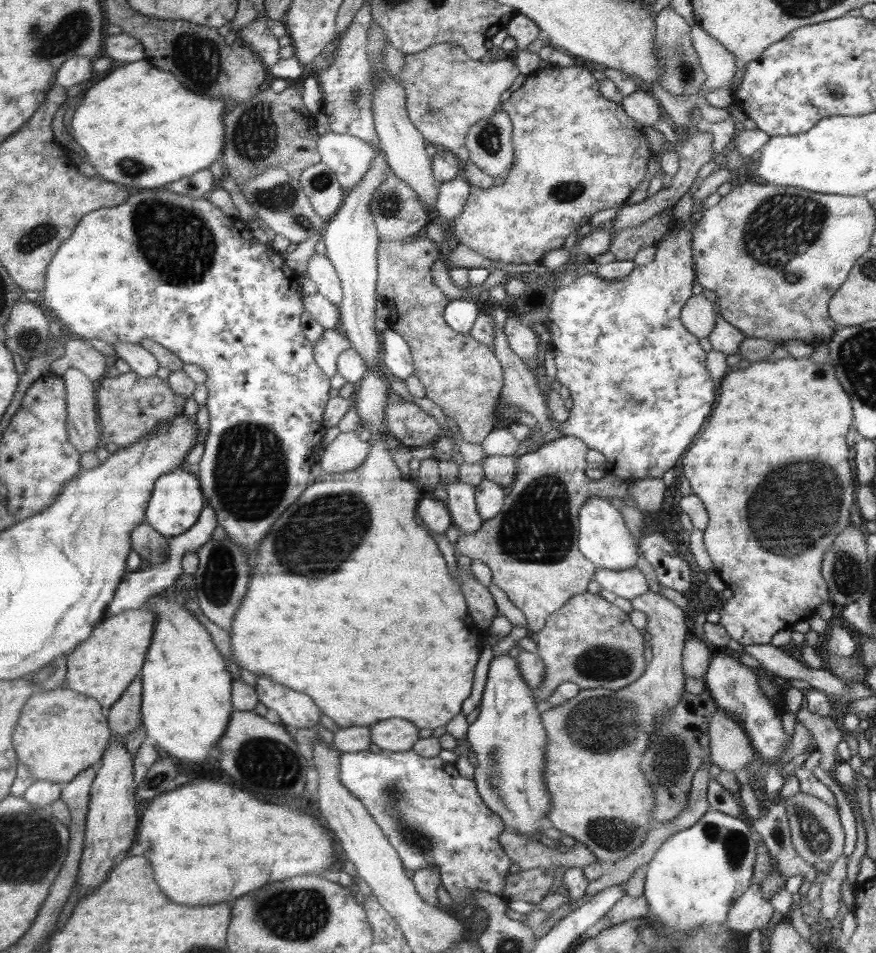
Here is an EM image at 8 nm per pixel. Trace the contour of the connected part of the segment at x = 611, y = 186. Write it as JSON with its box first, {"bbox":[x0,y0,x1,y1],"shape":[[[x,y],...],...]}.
{"bbox":[449,65,654,264],"shape":[[[558,65],[548,66],[544,69],[538,69],[528,75],[526,82],[514,90],[507,101],[501,103],[501,110],[504,110],[512,122],[512,146],[514,146],[514,160],[510,165],[510,171],[506,179],[500,185],[490,185],[486,189],[471,185],[470,194],[466,197],[464,209],[456,219],[449,223],[455,238],[468,248],[475,250],[494,262],[503,262],[506,264],[539,264],[542,257],[550,250],[562,248],[566,237],[574,231],[578,222],[584,215],[590,215],[607,208],[614,208],[625,204],[626,199],[632,194],[635,188],[645,179],[649,158],[654,155],[651,150],[651,144],[644,136],[642,129],[636,128],[635,120],[632,120],[622,108],[622,105],[604,98],[599,89],[598,74],[592,74],[586,66],[562,68]]]}

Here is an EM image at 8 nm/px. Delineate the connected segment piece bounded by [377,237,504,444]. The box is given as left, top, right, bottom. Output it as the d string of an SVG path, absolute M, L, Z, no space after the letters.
M416 237L411 243L403 240L392 242L379 242L377 248L377 294L390 308L390 329L398 332L403 340L410 345L413 356L414 376L422 381L425 388L425 398L428 398L442 409L448 416L458 432L460 438L468 444L481 444L495 428L495 407L499 399L503 384L503 368L491 347L477 342L471 335L466 336L451 330L443 317L446 306L451 302L434 282L430 268L440 258L441 245L426 238Z

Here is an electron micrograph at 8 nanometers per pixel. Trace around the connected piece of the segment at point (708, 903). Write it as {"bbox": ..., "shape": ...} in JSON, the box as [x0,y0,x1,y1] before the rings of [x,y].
{"bbox":[643,809,757,935],"shape":[[[711,809],[706,812],[697,824],[689,827],[687,830],[676,832],[665,840],[661,845],[659,850],[656,850],[656,854],[651,858],[650,862],[646,865],[646,884],[644,886],[643,896],[648,901],[648,909],[650,909],[649,916],[651,920],[658,921],[662,923],[662,926],[666,925],[667,928],[674,929],[678,932],[688,933],[698,929],[699,927],[704,928],[704,930],[710,931],[710,935],[718,935],[720,931],[724,931],[724,927],[727,926],[726,915],[728,915],[728,910],[730,910],[730,905],[738,899],[742,894],[749,888],[754,874],[755,857],[757,856],[757,846],[754,840],[754,834],[752,834],[749,826],[741,819],[735,818],[728,814],[722,814],[716,810]]]}

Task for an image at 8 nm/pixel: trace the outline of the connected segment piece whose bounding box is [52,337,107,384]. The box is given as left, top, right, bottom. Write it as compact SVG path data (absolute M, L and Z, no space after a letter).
M70 337L64 348L65 354L52 366L54 375L62 377L67 368L77 368L96 384L106 376L105 356L90 341Z

